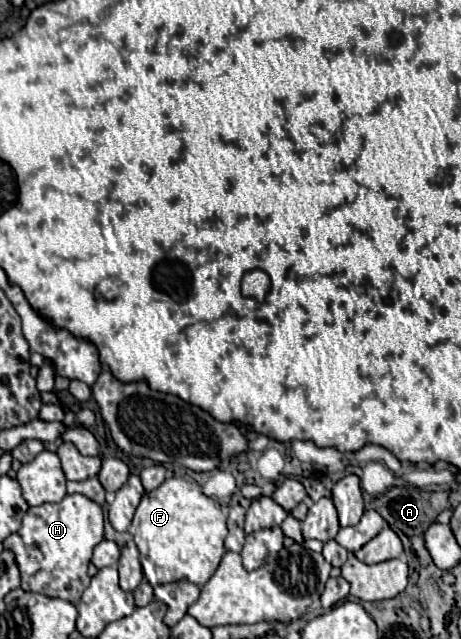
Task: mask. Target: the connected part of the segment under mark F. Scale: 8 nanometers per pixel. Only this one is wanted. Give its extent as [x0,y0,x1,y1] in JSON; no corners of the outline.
[128,477,227,585]

